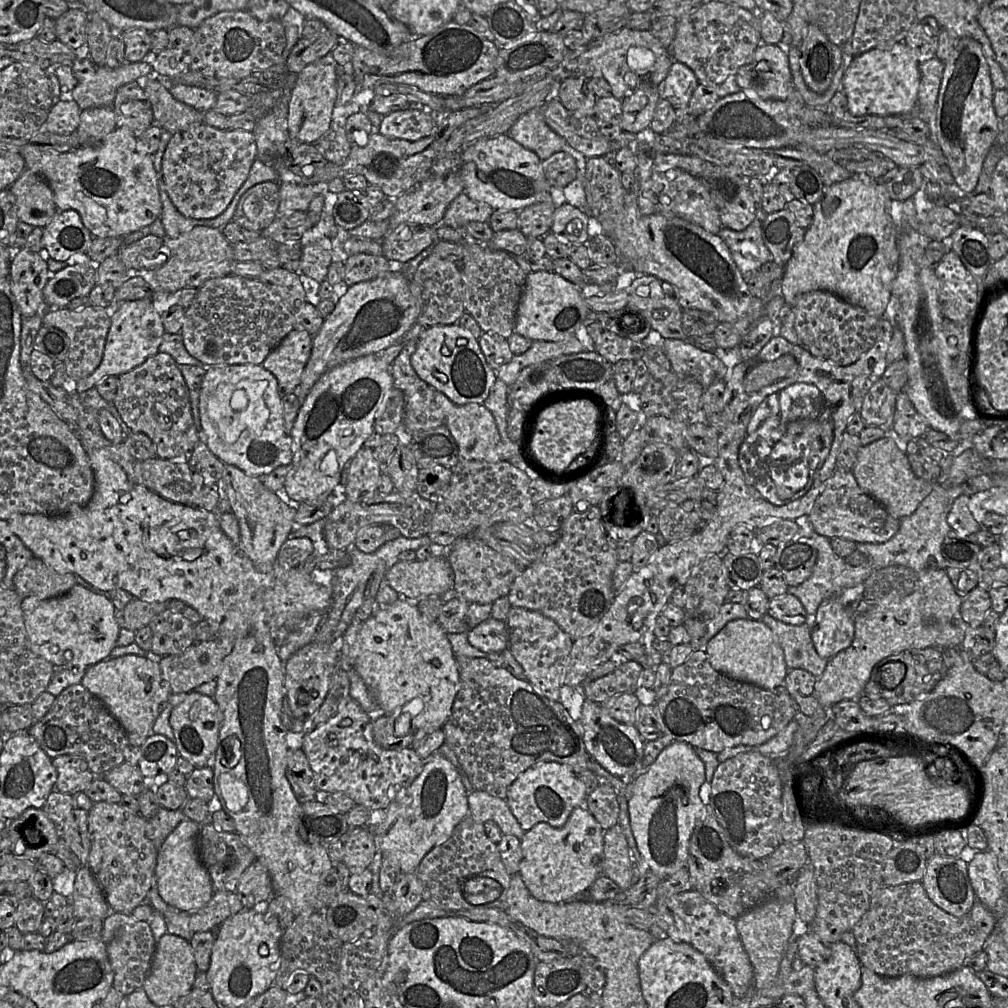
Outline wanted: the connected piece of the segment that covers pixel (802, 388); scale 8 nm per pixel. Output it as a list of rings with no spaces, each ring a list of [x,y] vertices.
[[[794,383],[778,396],[780,417],[785,425],[797,420],[816,420],[826,406],[821,391],[812,384]]]

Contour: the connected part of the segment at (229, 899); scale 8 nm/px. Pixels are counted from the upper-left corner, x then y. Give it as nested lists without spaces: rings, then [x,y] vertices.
[[[215,892],[211,900],[201,909],[188,912],[189,927],[193,932],[210,931],[227,918],[244,910],[237,892]]]

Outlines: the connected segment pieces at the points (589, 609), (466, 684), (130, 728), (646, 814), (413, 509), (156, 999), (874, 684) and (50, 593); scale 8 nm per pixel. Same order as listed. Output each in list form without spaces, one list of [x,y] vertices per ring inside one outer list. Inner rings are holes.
[[[598,506],[585,512],[572,512],[560,527],[561,537],[552,544],[541,548],[540,555],[530,565],[521,568],[512,582],[507,595],[512,607],[534,610],[554,620],[563,631],[576,640],[589,633],[609,610],[615,592],[612,575],[619,563],[617,558],[617,542],[606,532]]]
[[[462,655],[456,656],[458,671],[460,676],[460,688],[455,697],[452,713],[442,727],[445,733],[445,743],[453,750],[457,759],[472,783],[475,790],[482,790],[488,794],[505,799],[508,787],[518,777],[519,774],[542,762],[557,762],[569,767],[575,774],[590,770],[591,757],[587,753],[583,740],[582,731],[579,722],[573,721],[573,718],[557,700],[551,700],[544,696],[541,691],[535,689],[526,679],[518,679],[513,676],[506,668],[494,666],[487,658],[469,658]]]
[[[134,654],[107,658],[87,668],[81,684],[97,697],[120,723],[129,744],[139,748],[153,734],[153,724],[172,694],[168,683],[162,677],[159,663],[146,656]]]
[[[674,741],[664,748],[655,762],[648,769],[640,768],[640,775],[632,780],[632,796],[628,801],[632,833],[649,871],[662,880],[686,868],[690,838],[704,807],[699,795],[700,787],[704,782],[704,763],[691,745],[680,741]]]
[[[416,490],[411,494],[400,494],[397,491],[388,495],[377,493],[370,500],[364,502],[351,502],[346,499],[334,507],[324,518],[324,540],[330,549],[347,549],[354,545],[357,534],[365,527],[385,524],[391,524],[397,528],[405,538],[426,536],[430,529],[436,504],[422,498]]]
[[[165,933],[156,943],[151,967],[142,989],[156,1006],[173,1005],[178,998],[193,988],[197,972],[189,942],[179,936]]]
[[[938,648],[907,650],[884,658],[880,661],[880,666],[894,661],[902,662],[906,667],[902,682],[893,689],[887,689],[877,679],[869,679],[864,688],[864,696],[885,699],[892,708],[909,704],[932,691],[946,674],[943,651]]]
[[[37,557],[30,559],[13,578],[13,589],[22,598],[49,599],[60,597],[75,584],[75,575],[57,573]]]

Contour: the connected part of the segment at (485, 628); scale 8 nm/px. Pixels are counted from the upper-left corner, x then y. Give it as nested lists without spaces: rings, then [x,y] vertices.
[[[489,617],[467,632],[469,643],[486,654],[508,648],[509,631],[505,621]]]

